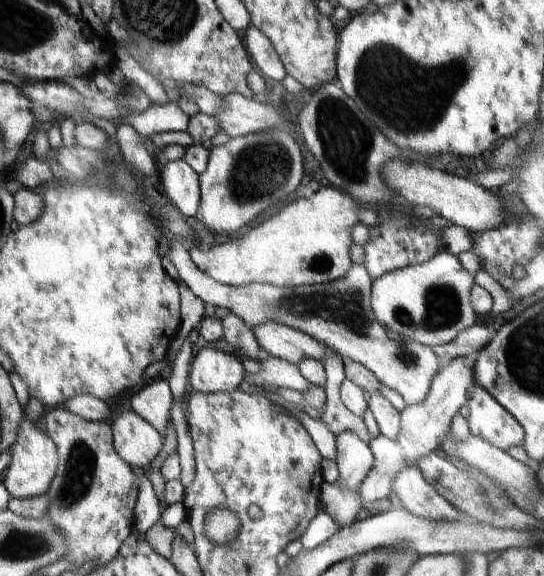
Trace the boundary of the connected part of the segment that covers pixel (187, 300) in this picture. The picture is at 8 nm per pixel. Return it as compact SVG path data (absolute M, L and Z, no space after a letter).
M177 282L178 288L180 288L181 299L181 329L177 338L173 340L168 350L178 350L180 352L180 344L183 340L188 339L188 336L192 330L198 328L199 323L202 322L205 317L204 302L197 298L188 286Z

